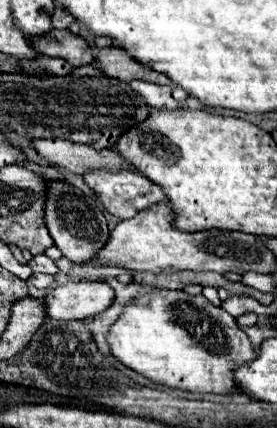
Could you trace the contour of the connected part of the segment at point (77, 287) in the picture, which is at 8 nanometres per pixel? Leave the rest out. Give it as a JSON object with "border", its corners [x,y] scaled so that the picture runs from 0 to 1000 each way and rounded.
{"border":[[[245,659],[181,678],[159,696],[166,729],[195,748],[310,748],[375,729],[412,706],[412,678],[383,659]]]}

